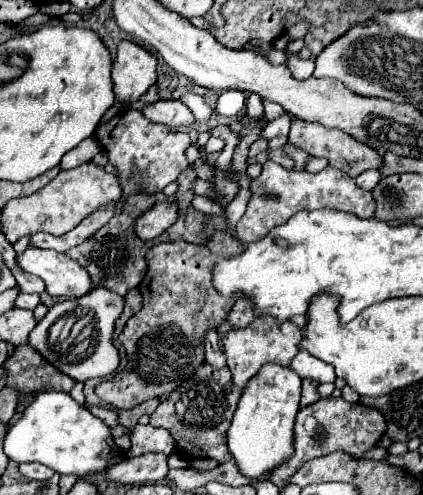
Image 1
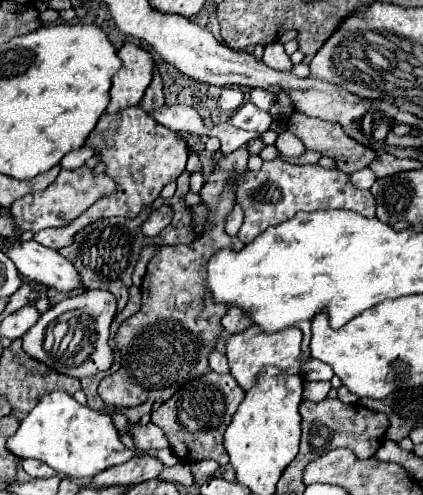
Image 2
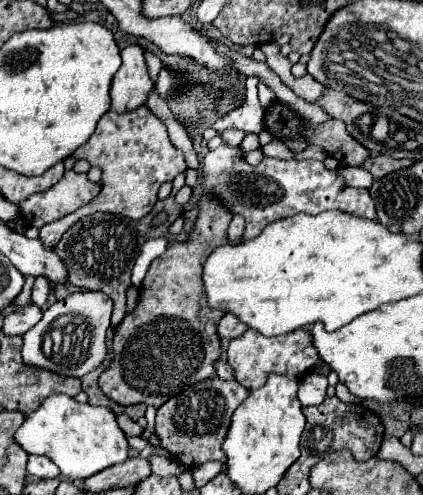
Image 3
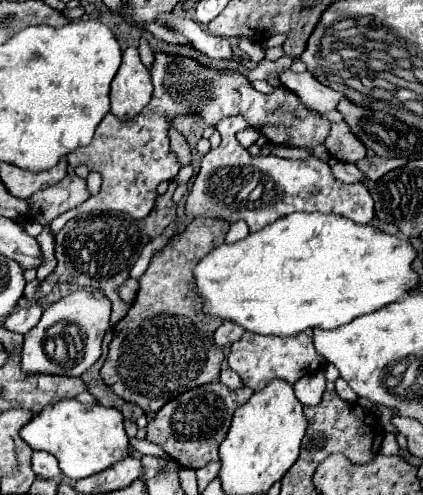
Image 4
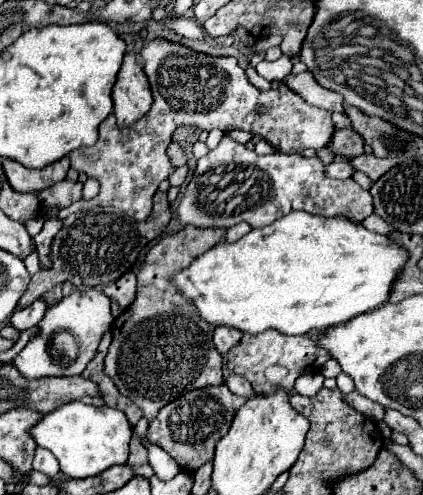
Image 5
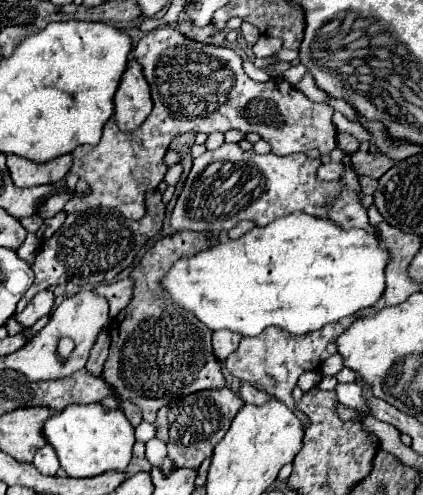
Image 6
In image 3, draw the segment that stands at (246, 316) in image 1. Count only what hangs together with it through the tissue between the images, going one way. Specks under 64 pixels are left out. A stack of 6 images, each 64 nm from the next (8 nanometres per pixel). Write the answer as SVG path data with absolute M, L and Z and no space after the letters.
M224 314L220 324L218 324L218 334L220 338L226 338L226 340L232 340L236 336L242 336L246 332L246 324L242 324L240 320L236 320L236 316L232 314Z

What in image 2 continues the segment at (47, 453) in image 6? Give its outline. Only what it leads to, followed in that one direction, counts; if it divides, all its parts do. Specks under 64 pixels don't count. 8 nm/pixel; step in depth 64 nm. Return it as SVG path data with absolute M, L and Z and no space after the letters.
M24 460L22 468L30 478L50 478L58 474L56 470L52 470L48 464L42 464L40 460Z

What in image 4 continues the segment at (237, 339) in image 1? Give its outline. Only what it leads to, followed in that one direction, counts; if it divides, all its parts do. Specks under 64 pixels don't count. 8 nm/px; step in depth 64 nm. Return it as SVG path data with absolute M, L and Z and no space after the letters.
M312 330L300 332L300 336L260 336L246 332L238 342L232 344L228 354L228 366L238 372L244 386L256 390L262 390L270 380L280 378L288 384L294 384L298 378L320 372L326 366L324 356L320 356L312 342Z

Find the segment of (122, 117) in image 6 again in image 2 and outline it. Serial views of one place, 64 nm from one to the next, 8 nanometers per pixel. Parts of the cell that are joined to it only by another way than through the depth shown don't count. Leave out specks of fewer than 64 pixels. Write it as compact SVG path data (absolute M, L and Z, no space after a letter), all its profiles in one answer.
M130 42L122 44L122 48L118 50L118 58L122 60L122 68L112 76L112 100L106 108L108 114L116 114L124 108L136 106L150 86L152 70L156 66L150 52Z

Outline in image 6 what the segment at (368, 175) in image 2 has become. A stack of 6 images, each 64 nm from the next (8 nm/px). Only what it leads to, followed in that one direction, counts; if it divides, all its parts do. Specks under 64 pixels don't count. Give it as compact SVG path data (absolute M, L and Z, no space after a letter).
M330 162L330 164L322 164L320 168L318 168L318 178L322 178L322 180L336 180L336 178L340 178L342 176L342 170L344 170L344 166L342 166L342 162Z

